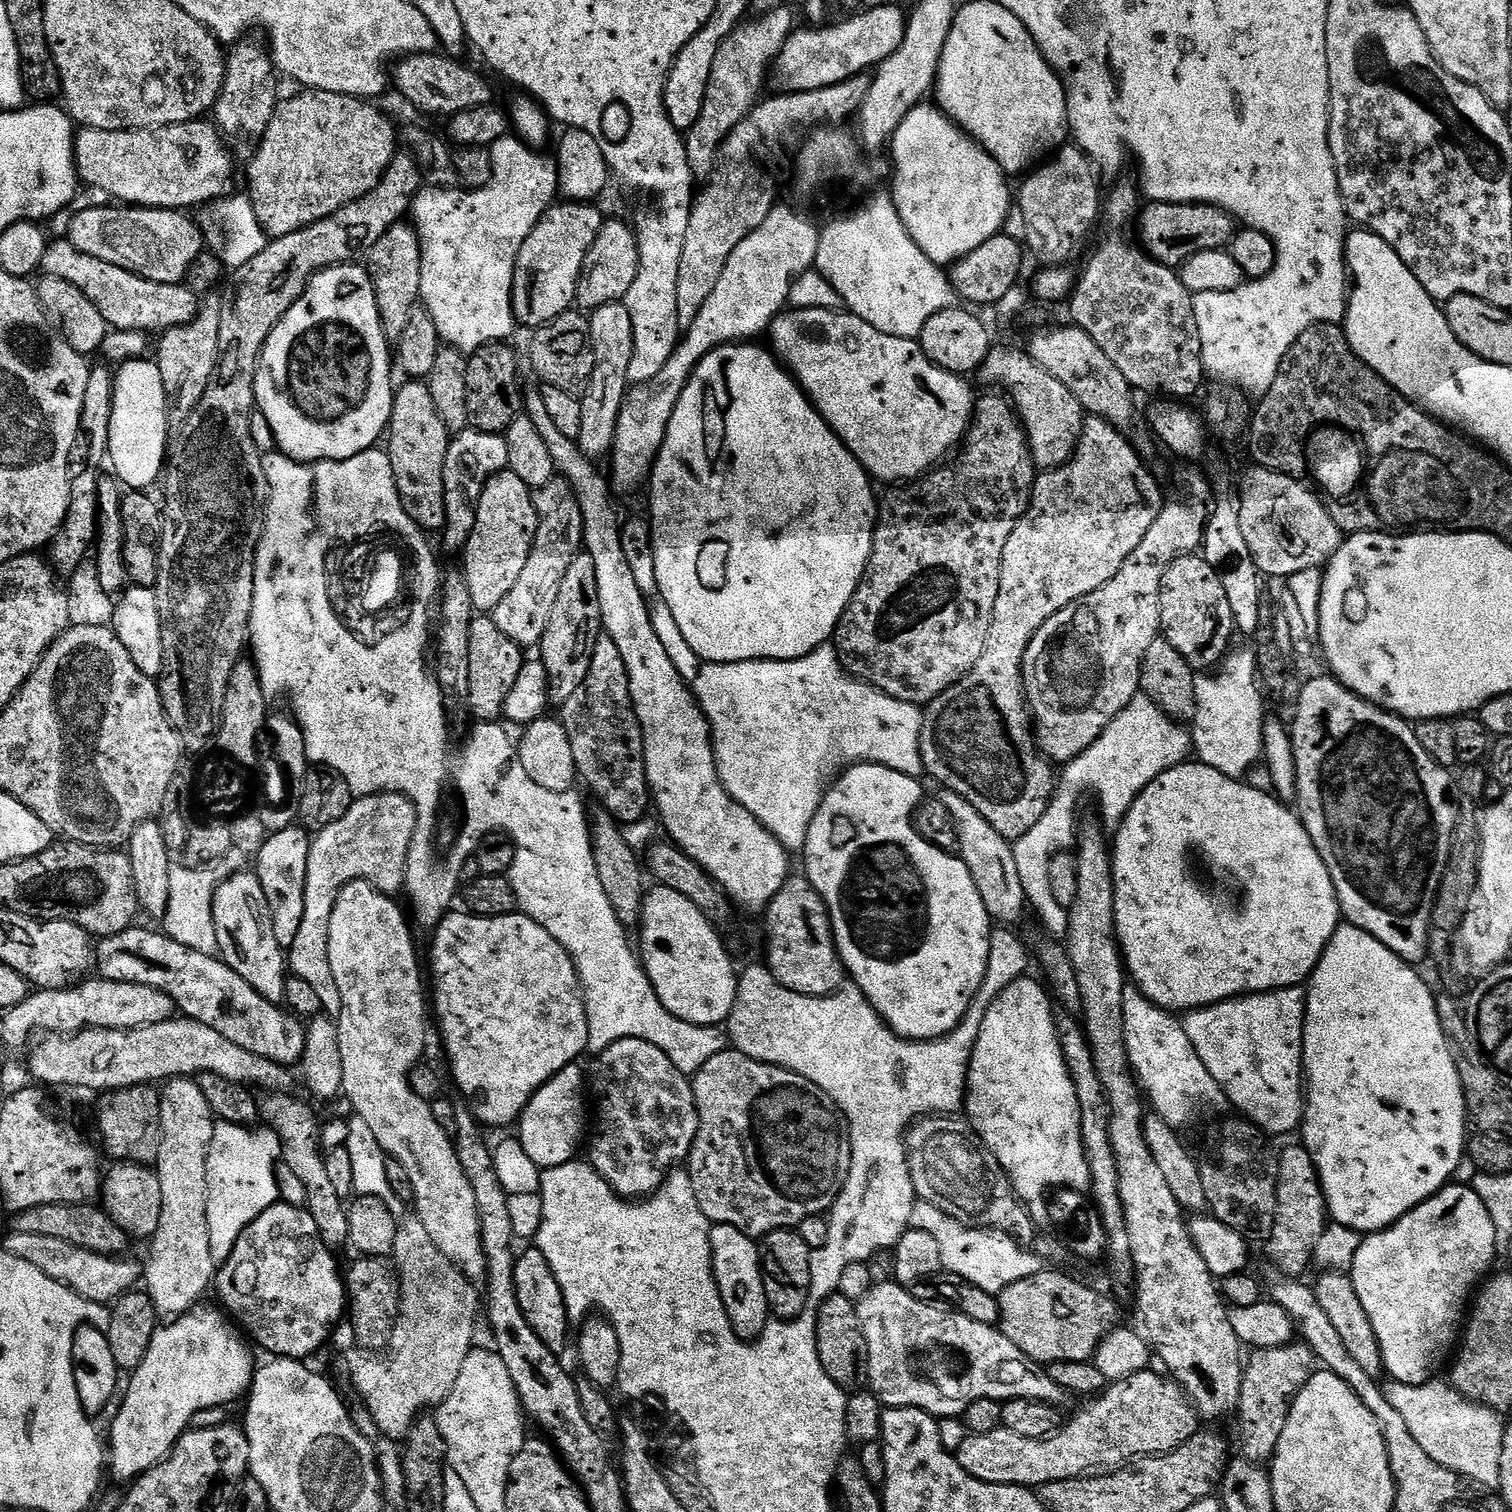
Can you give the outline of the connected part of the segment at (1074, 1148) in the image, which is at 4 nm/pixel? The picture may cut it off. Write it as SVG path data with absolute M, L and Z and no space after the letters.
M1028 979L1010 982L986 1010L968 1067L966 1120L1004 1167L1013 1192L1039 1218L1045 1215L1050 1190L1065 1187L1084 1192L1091 1176L1083 1153L1078 1096L1063 1060L1054 1000L1043 983Z

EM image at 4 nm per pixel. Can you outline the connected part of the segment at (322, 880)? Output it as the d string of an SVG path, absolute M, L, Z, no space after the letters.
M381 792L379 796L362 796L353 799L347 814L332 825L311 837L310 862L306 866L306 910L302 914L302 926L294 938L294 946L287 949L286 964L293 973L328 972L330 966L330 914L334 914L334 902L338 894L350 882L370 880L380 882L388 868L388 860L396 860L396 876L406 874L406 858L410 854L410 842L416 833L416 807L401 792Z

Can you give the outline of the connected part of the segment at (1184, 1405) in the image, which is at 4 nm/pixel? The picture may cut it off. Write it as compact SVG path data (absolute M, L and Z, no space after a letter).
M1149 1370L1109 1383L1069 1424L1061 1423L1053 1436L1022 1438L1003 1426L990 1434L969 1434L954 1454L956 1461L966 1474L982 1482L1039 1490L1050 1482L1076 1480L1101 1469L1115 1470L1137 1458L1173 1452L1195 1434L1202 1421L1180 1385L1161 1376Z

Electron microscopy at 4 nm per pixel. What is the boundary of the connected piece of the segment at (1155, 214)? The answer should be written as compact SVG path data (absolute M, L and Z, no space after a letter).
M1152 202L1147 206L1149 208L1143 209L1138 220L1138 223L1140 222L1140 236L1144 239L1142 248L1153 260L1175 270L1179 269L1180 265L1190 258L1194 258L1194 254L1202 254L1206 250L1214 250L1215 248L1227 249L1238 231L1238 224L1233 216L1213 204L1162 204Z

